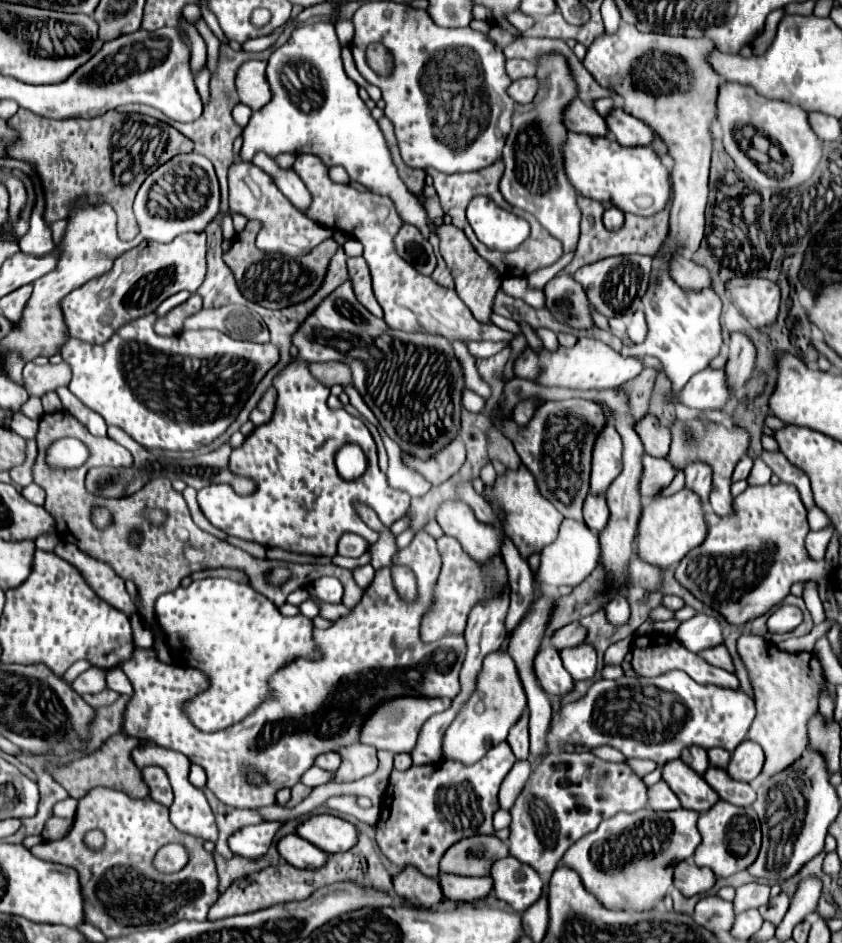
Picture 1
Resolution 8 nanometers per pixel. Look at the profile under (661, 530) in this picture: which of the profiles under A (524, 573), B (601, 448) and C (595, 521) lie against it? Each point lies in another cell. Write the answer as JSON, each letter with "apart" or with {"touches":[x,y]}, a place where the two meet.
{"A":"apart","B":"apart","C":"apart"}

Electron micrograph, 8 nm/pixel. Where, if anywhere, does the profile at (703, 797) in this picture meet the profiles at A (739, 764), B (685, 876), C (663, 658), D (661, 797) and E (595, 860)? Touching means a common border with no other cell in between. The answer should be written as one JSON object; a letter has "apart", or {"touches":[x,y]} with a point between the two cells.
{"A":"apart","B":"apart","C":"apart","D":{"touches":[673,791]},"E":{"touches":[690,809]}}

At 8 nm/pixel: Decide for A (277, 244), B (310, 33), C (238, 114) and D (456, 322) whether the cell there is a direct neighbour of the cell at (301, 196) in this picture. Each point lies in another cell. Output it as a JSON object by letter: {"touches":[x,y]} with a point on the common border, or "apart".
{"A":{"touches":[280,189]},"B":{"touches":[263,153]},"C":"apart","D":{"touches":[305,187]}}

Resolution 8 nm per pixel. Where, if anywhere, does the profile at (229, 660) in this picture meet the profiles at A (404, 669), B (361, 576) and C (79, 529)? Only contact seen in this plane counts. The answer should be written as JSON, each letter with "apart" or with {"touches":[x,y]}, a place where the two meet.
{"A":{"touches":[260,705]},"B":"apart","C":{"touches":[155,602]}}

